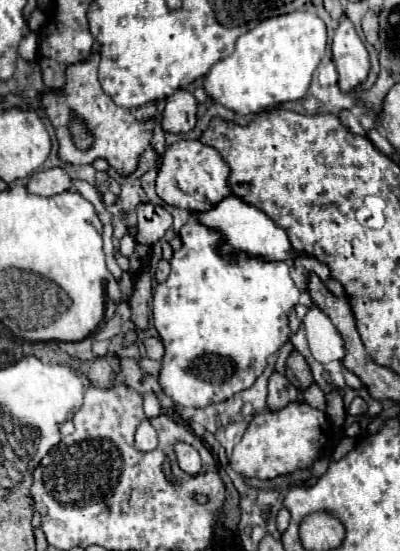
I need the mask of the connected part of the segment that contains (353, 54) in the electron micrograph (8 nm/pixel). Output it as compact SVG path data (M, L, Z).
M343 18L333 36L333 60L339 72L339 86L341 90L349 92L357 88L369 72L369 54L357 36L351 20Z

